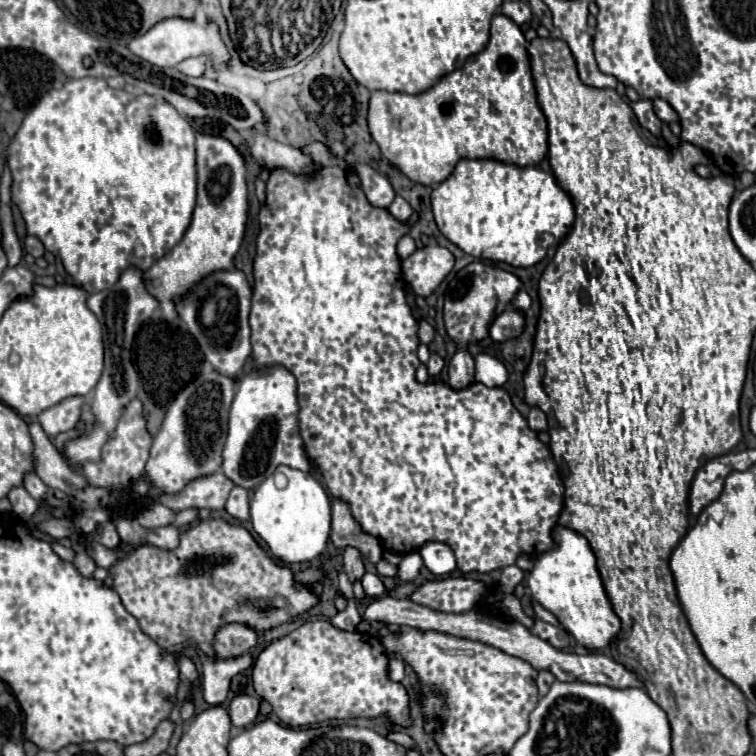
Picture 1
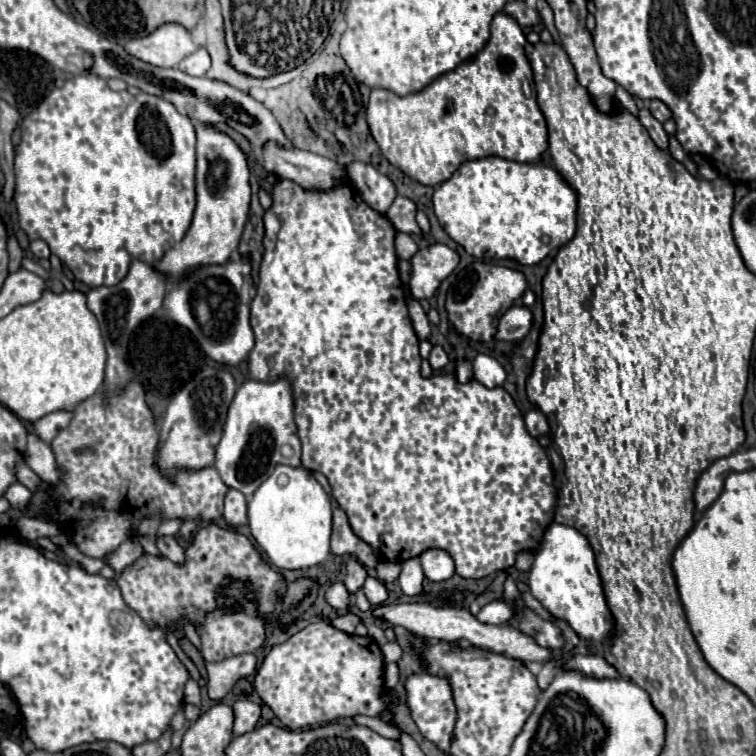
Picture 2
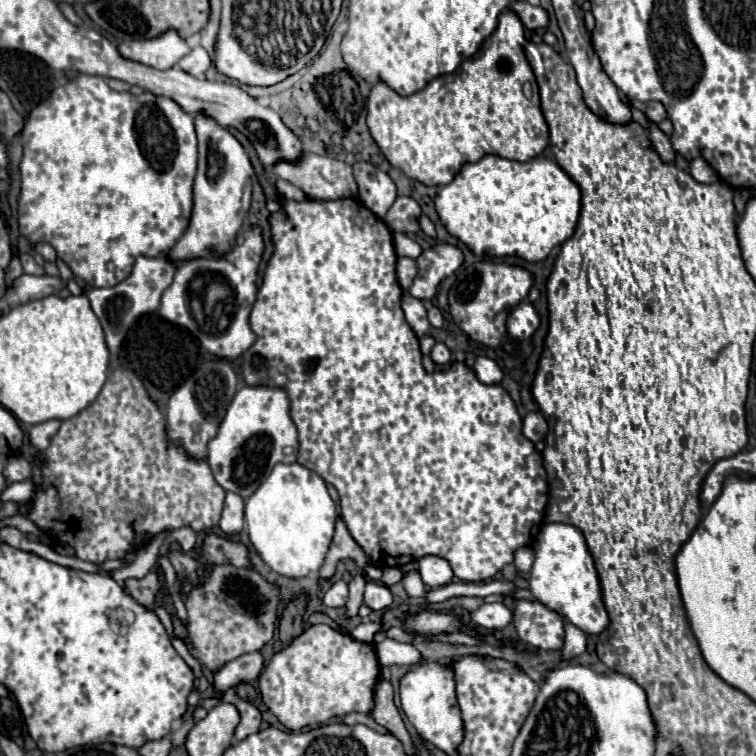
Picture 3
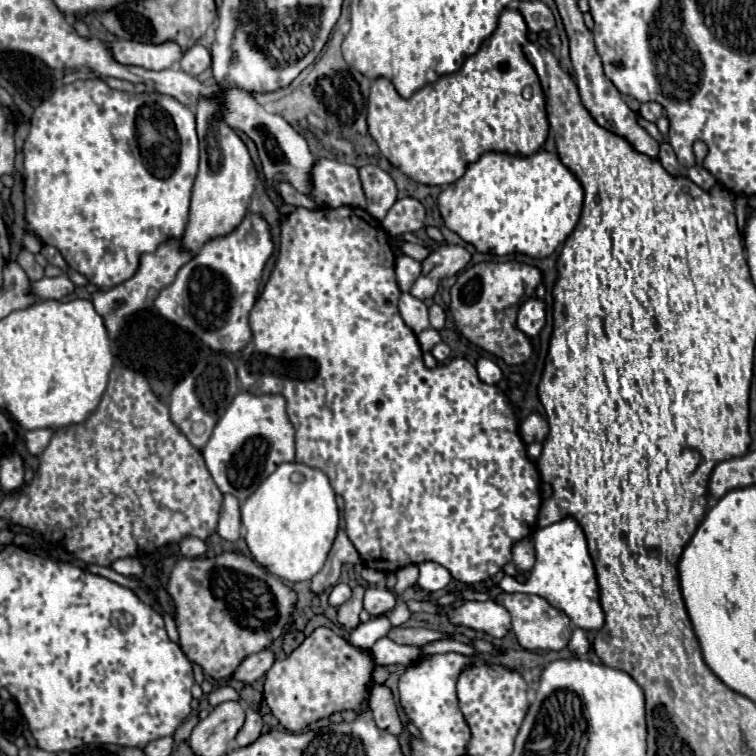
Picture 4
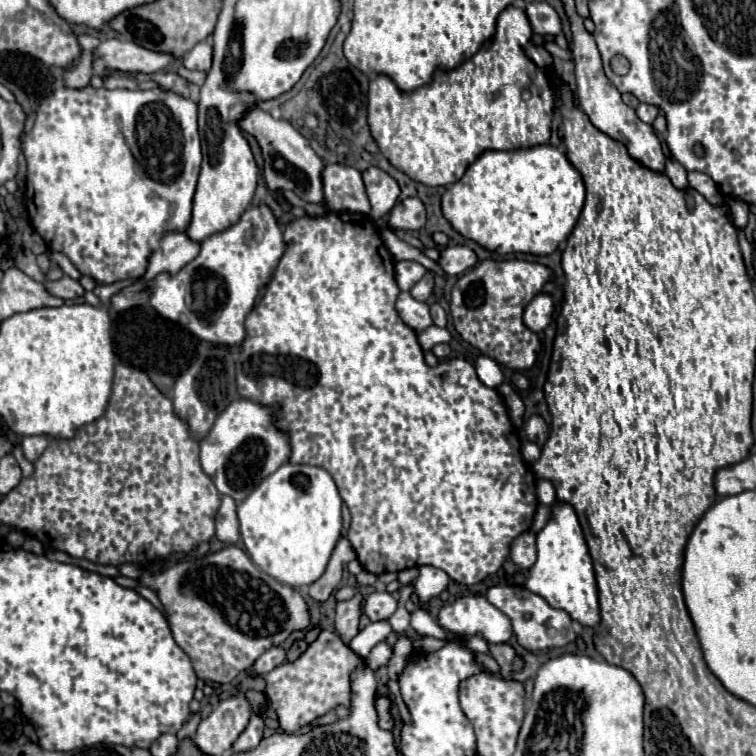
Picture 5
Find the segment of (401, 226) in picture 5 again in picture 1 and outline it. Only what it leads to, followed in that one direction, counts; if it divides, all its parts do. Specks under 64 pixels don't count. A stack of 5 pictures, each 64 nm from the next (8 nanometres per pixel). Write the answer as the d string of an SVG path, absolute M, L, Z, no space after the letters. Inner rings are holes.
M396 196L388 210L390 210L390 214L392 214L394 218L398 218L398 220L402 220L402 222L412 216L412 208L410 208L410 204L408 204L402 196Z

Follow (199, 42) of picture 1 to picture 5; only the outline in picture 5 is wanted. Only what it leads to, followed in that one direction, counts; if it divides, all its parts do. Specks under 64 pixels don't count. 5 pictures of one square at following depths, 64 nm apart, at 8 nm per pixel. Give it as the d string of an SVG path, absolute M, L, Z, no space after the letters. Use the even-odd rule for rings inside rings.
M104 40L94 52L94 72L110 74L112 70L152 74L164 70L174 60L168 52L154 52L126 40Z

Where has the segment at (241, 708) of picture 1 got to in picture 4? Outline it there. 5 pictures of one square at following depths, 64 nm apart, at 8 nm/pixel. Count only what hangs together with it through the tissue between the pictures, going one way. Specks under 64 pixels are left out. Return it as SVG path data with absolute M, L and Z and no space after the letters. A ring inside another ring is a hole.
M248 708L246 710L246 722L244 722L244 726L240 728L240 732L236 734L236 738L234 738L234 742L238 744L238 746L246 746L248 742L254 742L258 736L260 736L260 732L262 732L262 716L256 712L256 710L252 710L252 708Z

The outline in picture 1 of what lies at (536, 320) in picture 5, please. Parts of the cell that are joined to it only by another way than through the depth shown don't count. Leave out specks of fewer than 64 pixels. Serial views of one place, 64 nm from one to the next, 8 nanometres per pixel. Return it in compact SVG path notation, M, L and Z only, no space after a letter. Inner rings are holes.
M506 308L500 316L494 318L494 324L490 326L490 338L494 342L504 342L508 338L516 338L524 328L524 318L518 310Z

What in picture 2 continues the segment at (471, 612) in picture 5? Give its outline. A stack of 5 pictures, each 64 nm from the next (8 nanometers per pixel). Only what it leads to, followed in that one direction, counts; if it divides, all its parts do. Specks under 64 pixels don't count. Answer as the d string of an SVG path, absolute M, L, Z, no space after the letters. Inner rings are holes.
M500 600L496 602L490 602L486 604L480 612L478 612L478 618L480 622L490 622L490 624L504 624L512 618L512 610Z

